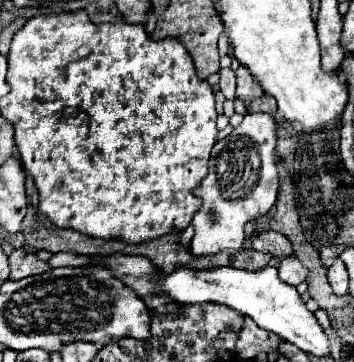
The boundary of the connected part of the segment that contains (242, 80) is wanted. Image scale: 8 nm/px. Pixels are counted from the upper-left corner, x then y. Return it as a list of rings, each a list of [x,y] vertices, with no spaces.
[[[240,66],[238,70],[236,70],[236,78],[238,78],[238,98],[240,100],[248,100],[248,102],[252,102],[252,100],[256,100],[256,98],[260,98],[264,92],[262,92],[262,88],[254,82],[254,78],[248,74],[248,70],[244,70],[244,66]]]

